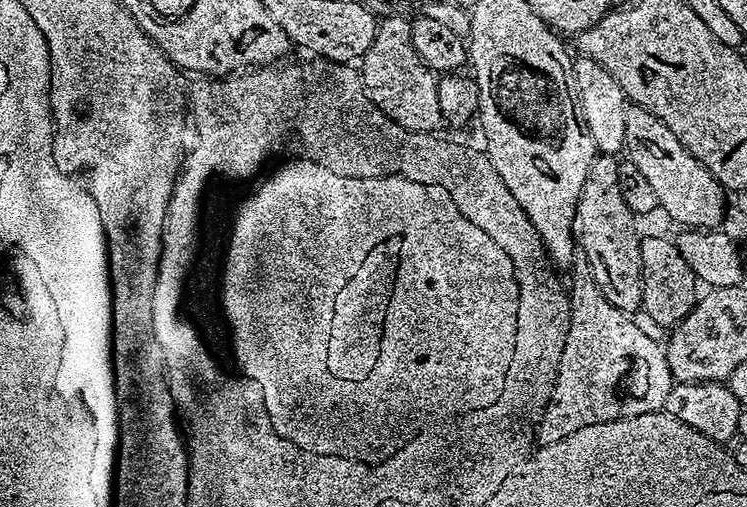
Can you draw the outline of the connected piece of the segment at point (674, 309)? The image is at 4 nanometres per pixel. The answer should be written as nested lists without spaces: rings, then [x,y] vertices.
[[[644,236],[640,242],[640,285],[642,286],[642,312],[656,324],[673,326],[686,318],[698,299],[698,281],[692,275],[688,261],[680,256],[671,239]]]

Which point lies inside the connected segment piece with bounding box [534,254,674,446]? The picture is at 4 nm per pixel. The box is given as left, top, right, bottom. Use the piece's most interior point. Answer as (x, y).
(609, 370)

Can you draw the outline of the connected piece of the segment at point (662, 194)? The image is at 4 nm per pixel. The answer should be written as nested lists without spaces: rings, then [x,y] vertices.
[[[628,106],[624,109],[624,150],[631,167],[654,190],[659,211],[688,230],[716,230],[724,220],[726,193],[712,175],[670,134],[661,120],[650,110]]]

